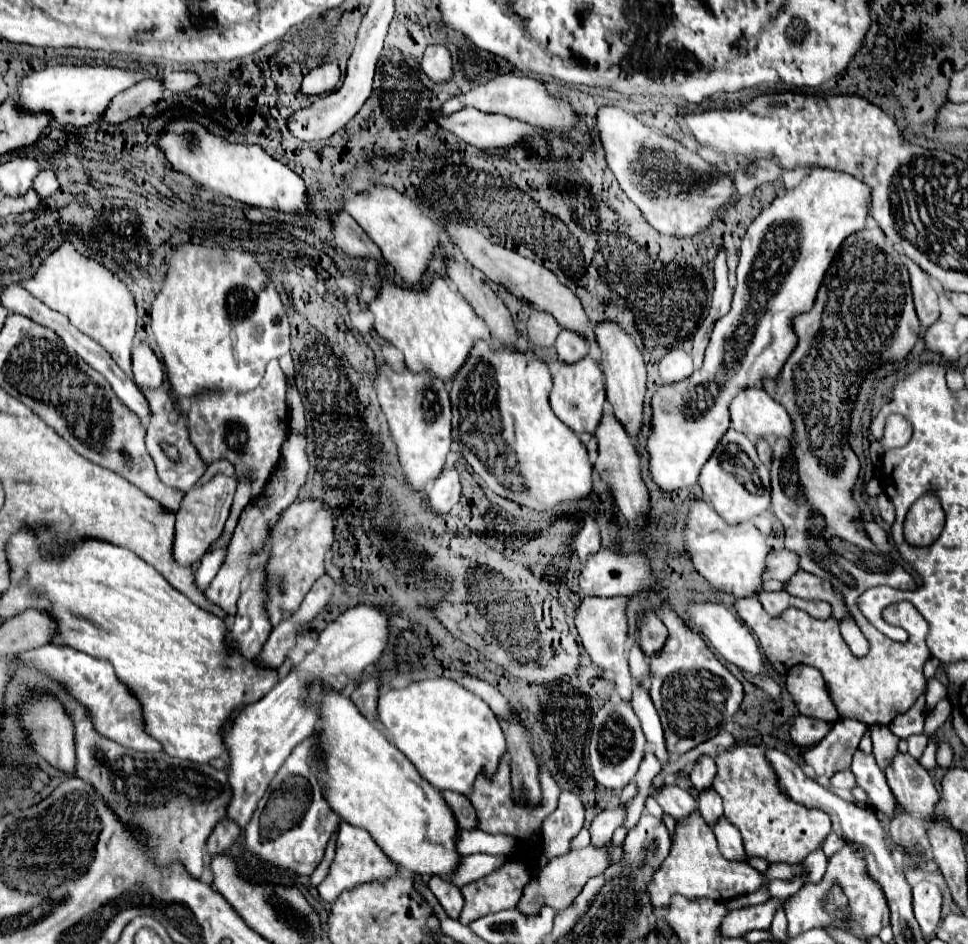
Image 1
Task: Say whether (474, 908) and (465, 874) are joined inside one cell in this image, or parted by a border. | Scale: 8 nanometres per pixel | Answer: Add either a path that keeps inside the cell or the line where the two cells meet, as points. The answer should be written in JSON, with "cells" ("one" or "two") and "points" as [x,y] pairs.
{"cells":"two","points":[[461,889],[461,887],[499,870],[506,862],[511,860],[511,857]]}

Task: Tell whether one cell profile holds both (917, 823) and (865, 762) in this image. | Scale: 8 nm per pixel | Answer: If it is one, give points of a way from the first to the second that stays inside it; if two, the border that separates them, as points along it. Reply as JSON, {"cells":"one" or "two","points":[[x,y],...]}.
{"cells":"two","points":[[884,771],[887,783],[889,784],[889,787],[891,788],[891,793],[893,793],[894,797],[894,817],[891,818]]}

